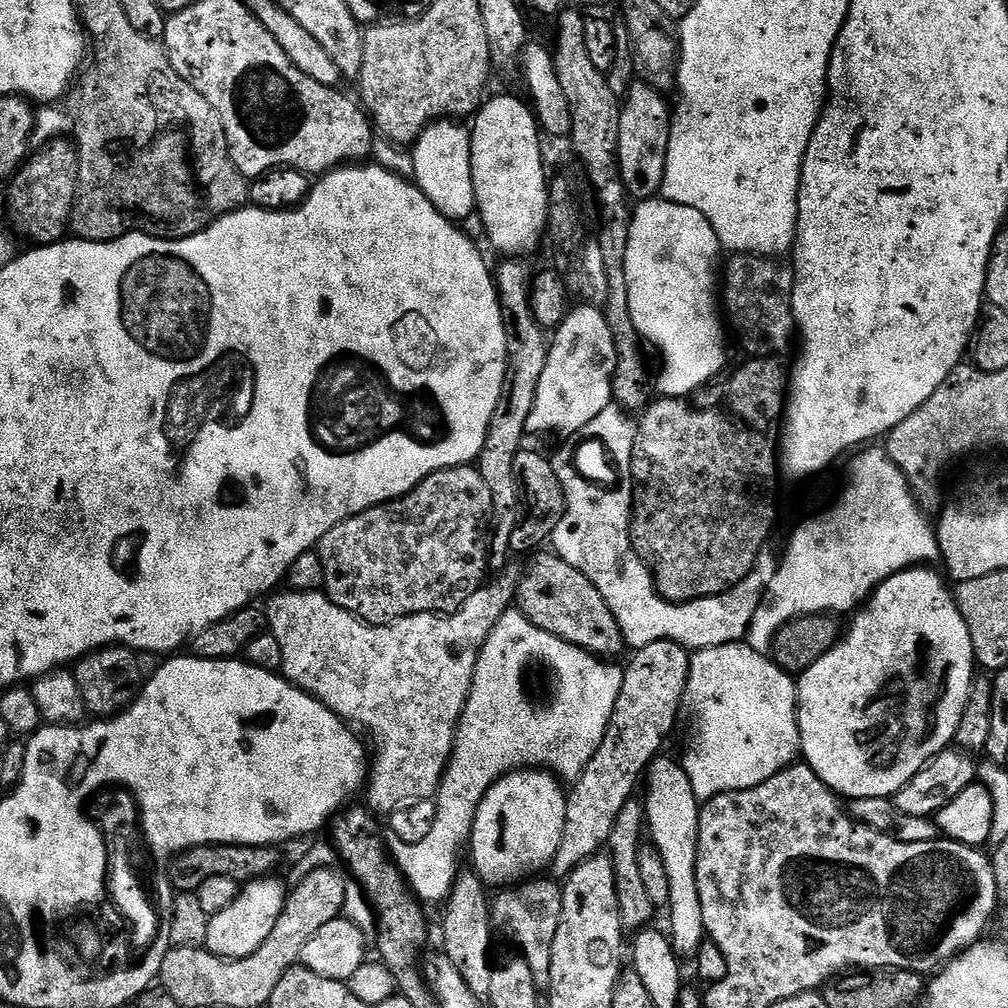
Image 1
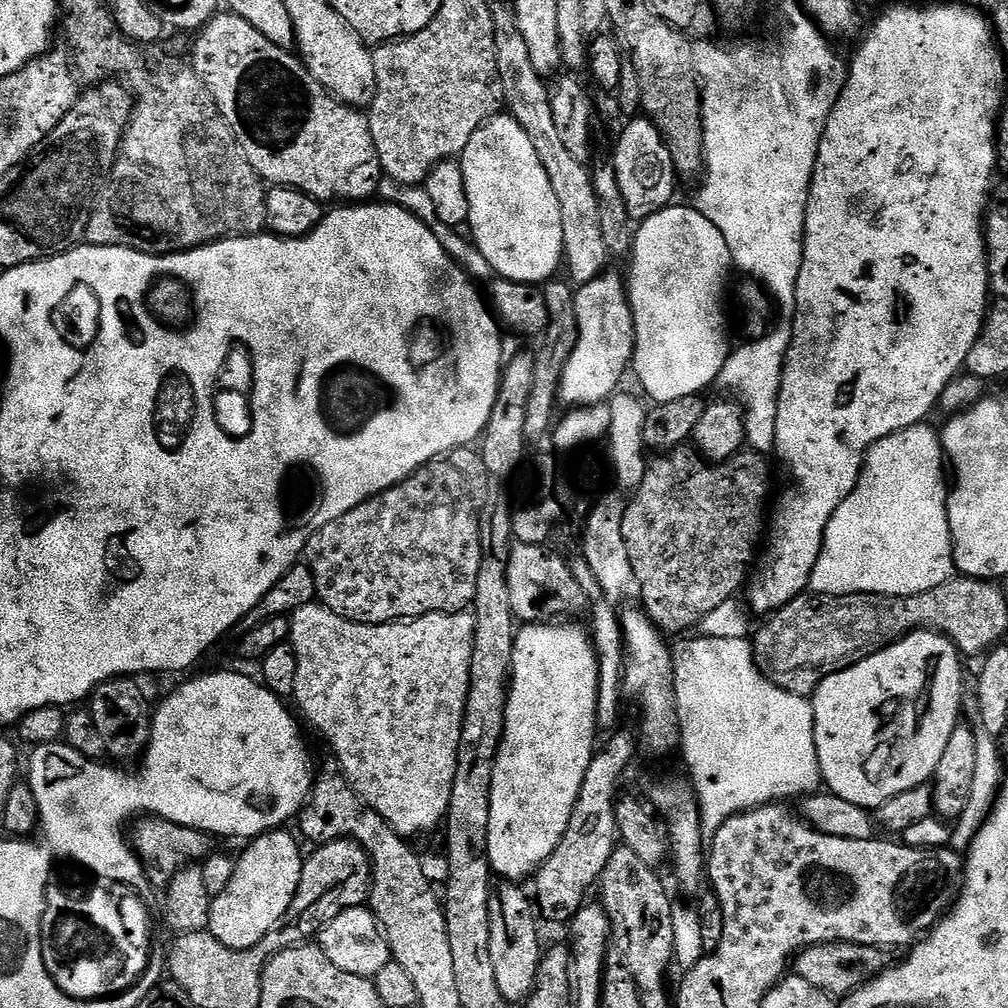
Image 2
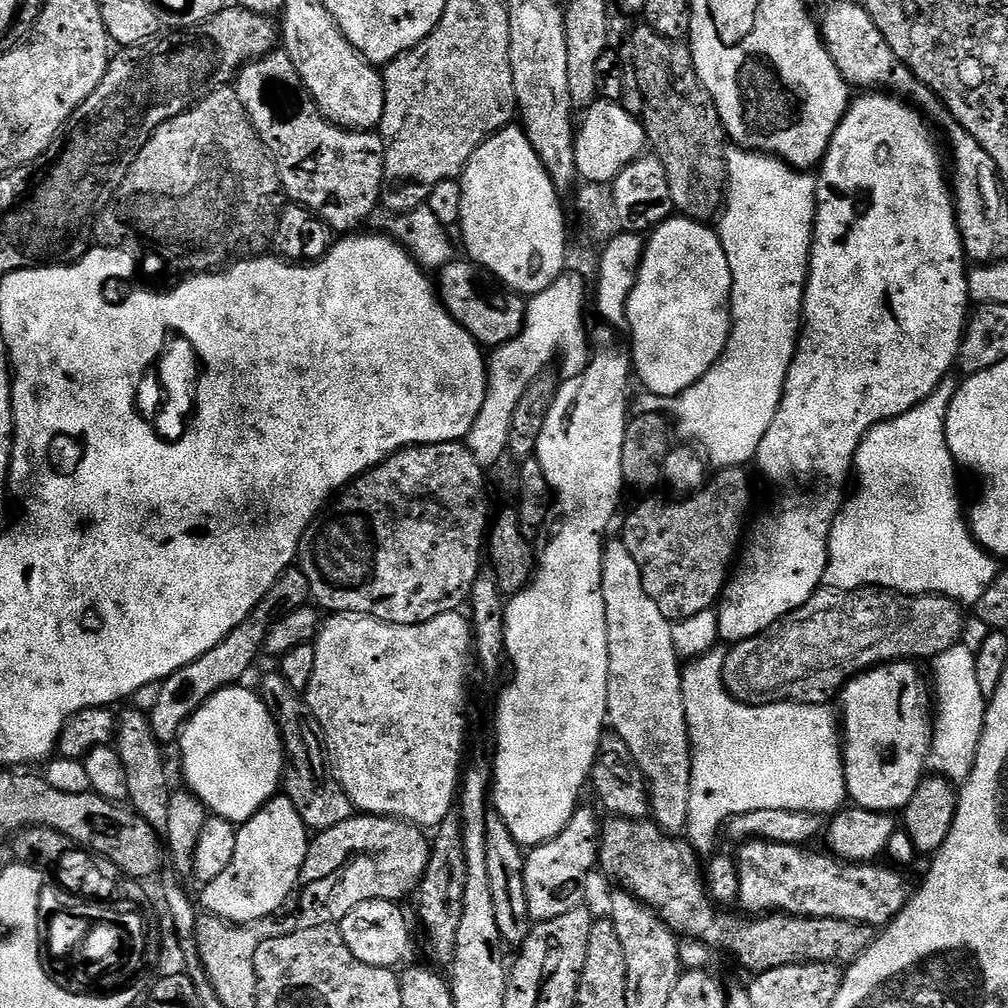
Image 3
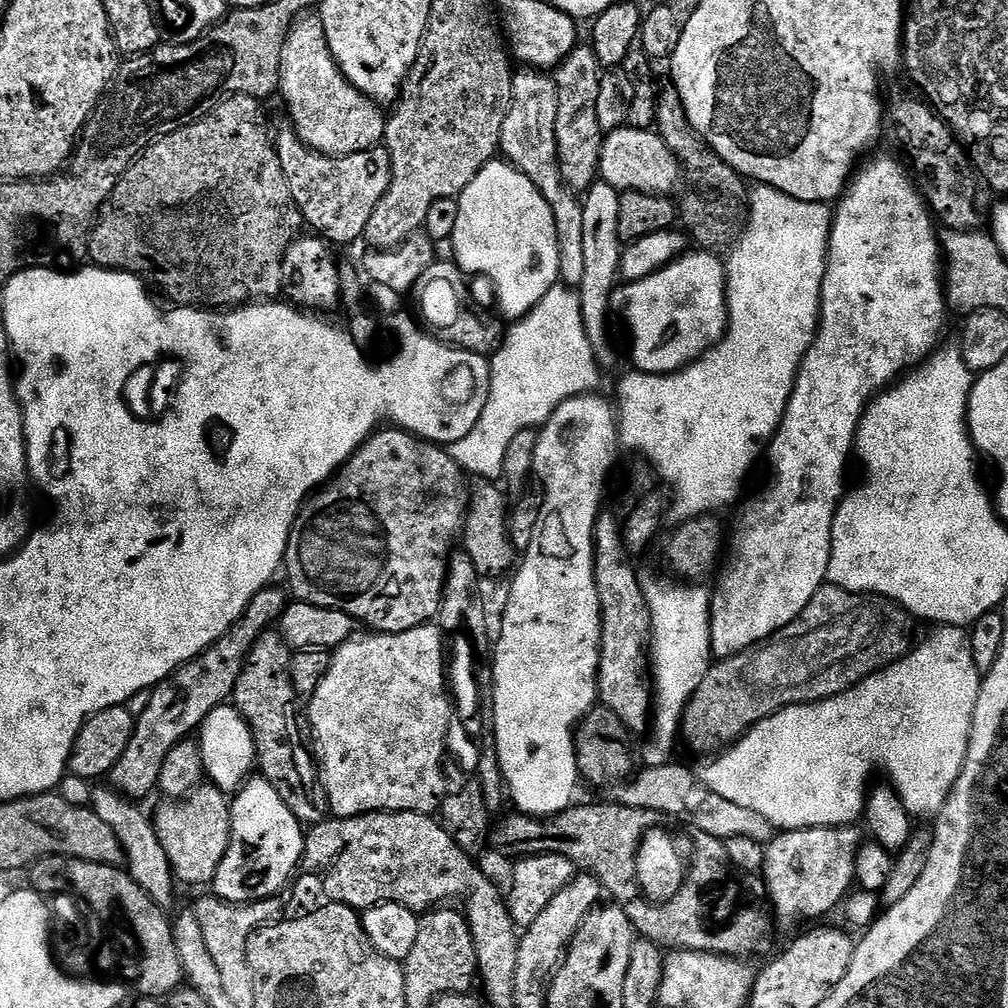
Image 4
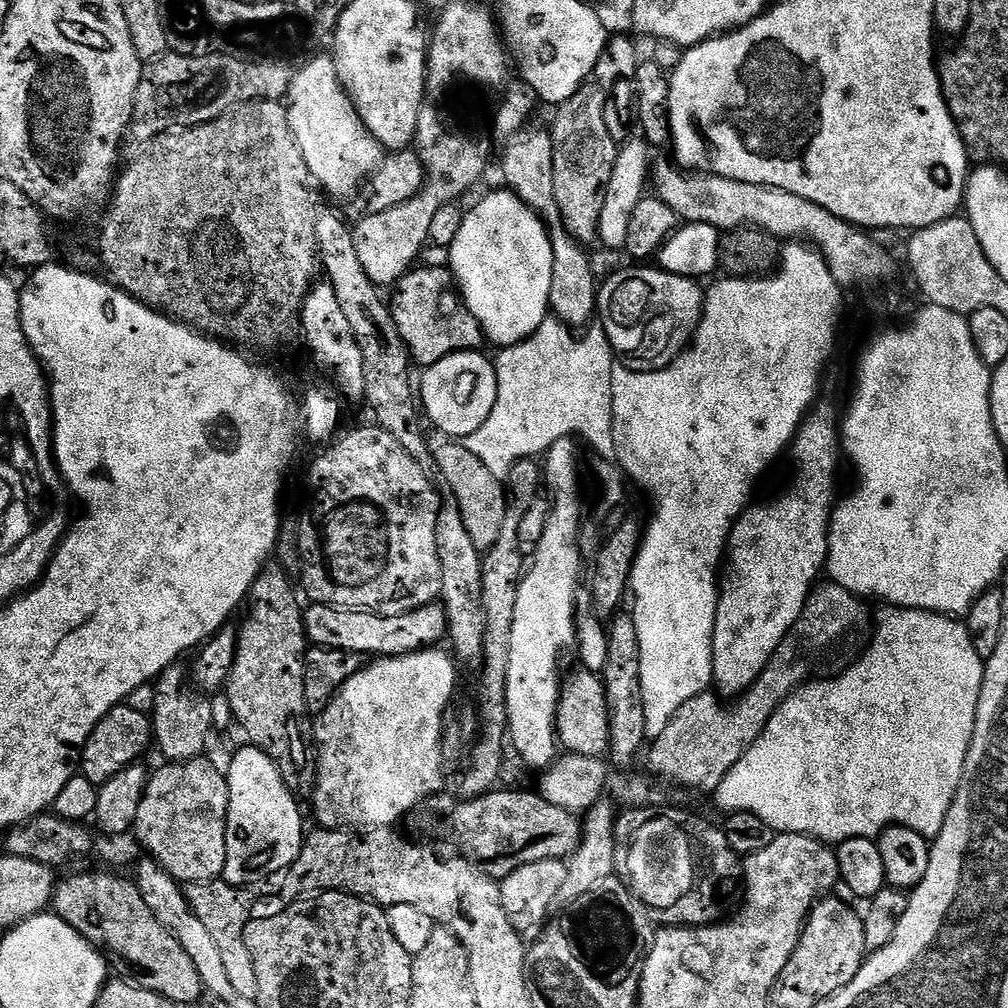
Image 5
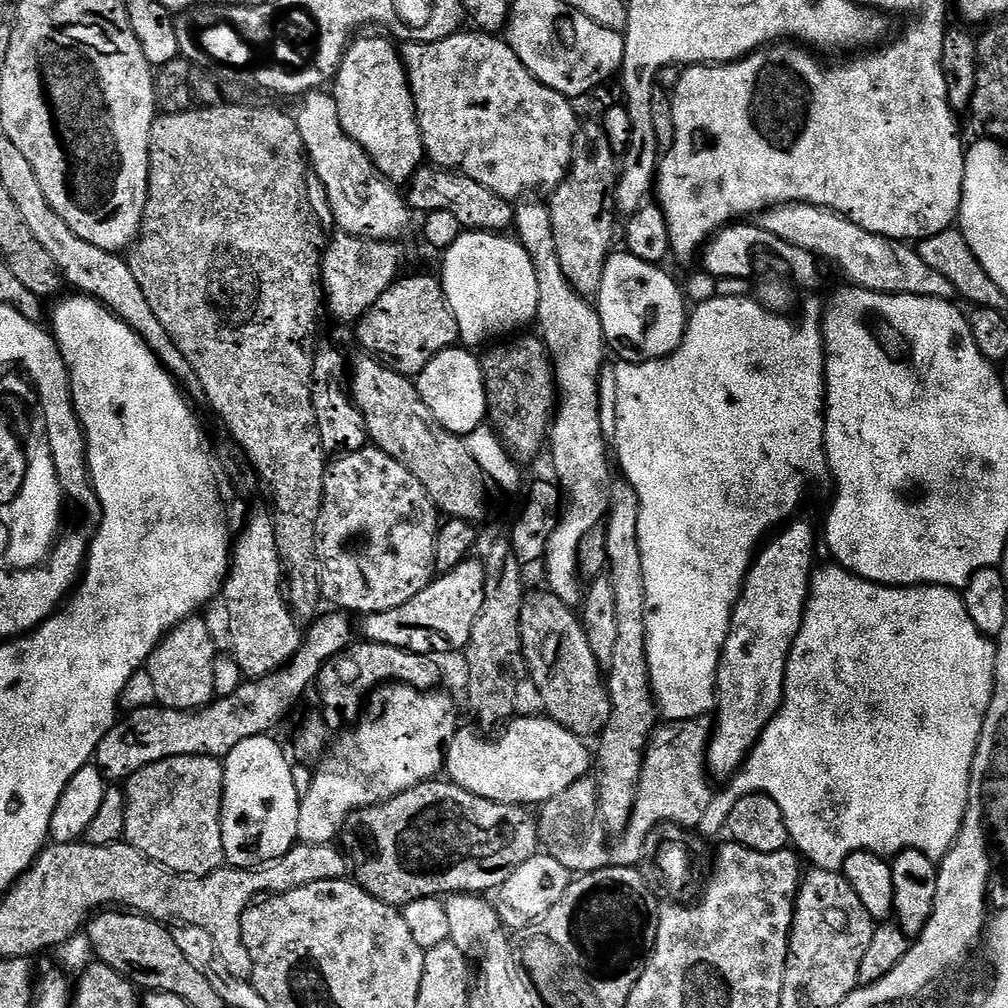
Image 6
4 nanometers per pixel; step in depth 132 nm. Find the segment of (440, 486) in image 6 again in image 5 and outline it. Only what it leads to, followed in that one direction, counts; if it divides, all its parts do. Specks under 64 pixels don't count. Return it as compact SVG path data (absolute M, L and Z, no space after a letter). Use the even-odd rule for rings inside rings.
M452 438L441 439L441 444L431 445L434 458L438 460L439 469L443 477L450 482L455 496L454 504L461 508L462 520L474 540L474 546L480 550L487 550L498 542L498 534L502 534L502 521L506 518L508 509L508 493L501 477L486 470L485 464L480 461L462 442Z

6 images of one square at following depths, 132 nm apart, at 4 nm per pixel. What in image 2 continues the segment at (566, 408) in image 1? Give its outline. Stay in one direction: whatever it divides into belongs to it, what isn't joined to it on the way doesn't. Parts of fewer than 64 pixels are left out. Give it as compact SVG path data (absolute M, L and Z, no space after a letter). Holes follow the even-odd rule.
M613 270L575 289L578 342L566 362L560 379L559 403L564 406L598 406L621 386L624 371L629 371L636 355L636 327L632 303L628 300L625 277Z

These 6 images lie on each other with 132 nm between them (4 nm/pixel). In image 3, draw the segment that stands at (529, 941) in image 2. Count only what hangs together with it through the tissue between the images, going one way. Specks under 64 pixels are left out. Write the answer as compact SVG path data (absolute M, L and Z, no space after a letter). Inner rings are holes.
M494 808L486 814L486 870L489 871L490 890L493 891L495 921L501 939L508 945L522 944L530 931L526 910L525 853L512 836L502 816Z

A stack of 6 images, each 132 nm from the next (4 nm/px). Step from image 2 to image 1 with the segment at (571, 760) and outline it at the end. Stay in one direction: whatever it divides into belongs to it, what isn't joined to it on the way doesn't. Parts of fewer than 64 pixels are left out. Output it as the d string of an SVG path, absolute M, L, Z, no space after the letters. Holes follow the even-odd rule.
M516 769L514 772L509 772L502 779L494 784L487 791L486 797L483 798L482 802L479 804L479 809L475 814L475 822L472 827L472 837L469 840L470 852L472 848L472 864L473 871L475 871L480 876L480 880L490 888L505 888L511 887L524 879L529 877L529 874L538 868L544 867L544 869L551 863L554 854L557 853L558 846L562 842L562 834L565 832L565 806L567 804L567 793L565 789L562 790L563 785L561 781L555 777L552 773L543 769Z

